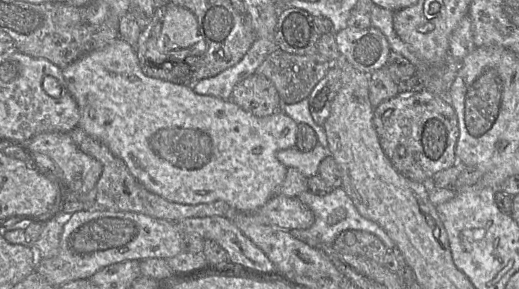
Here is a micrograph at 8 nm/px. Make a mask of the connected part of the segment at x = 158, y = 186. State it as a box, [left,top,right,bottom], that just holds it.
[62,37,298,213]

